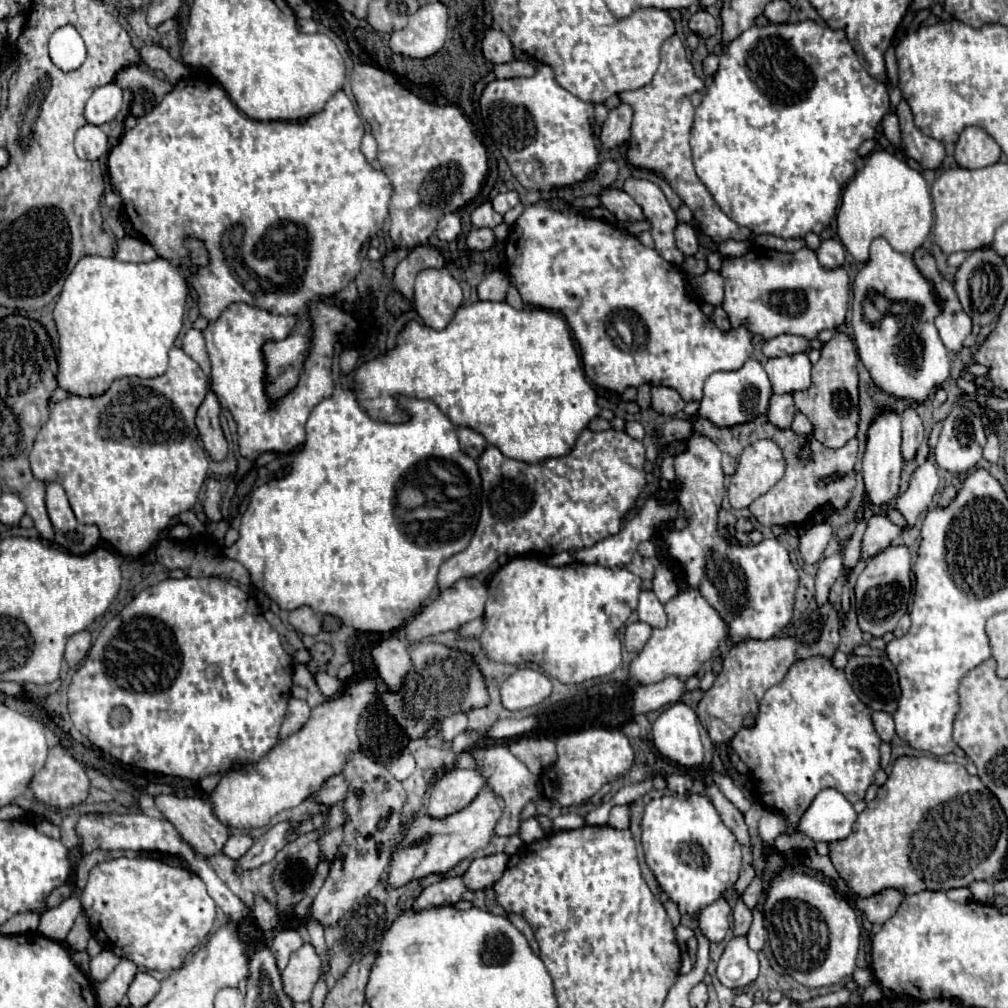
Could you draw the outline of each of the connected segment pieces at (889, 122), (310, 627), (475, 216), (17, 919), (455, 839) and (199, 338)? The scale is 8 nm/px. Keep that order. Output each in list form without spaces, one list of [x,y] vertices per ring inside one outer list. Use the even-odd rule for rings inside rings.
[[[887,113],[887,117],[883,119],[883,133],[895,147],[899,147],[899,125],[895,113]]]
[[[299,607],[289,613],[289,623],[301,635],[317,635],[321,631],[321,621],[323,617],[311,607]]]
[[[483,203],[483,205],[479,205],[479,207],[471,213],[471,221],[473,221],[473,225],[479,227],[479,229],[481,229],[481,227],[495,229],[497,225],[503,223],[503,215],[495,213],[495,211],[491,209],[491,203]]]
[[[21,913],[11,917],[3,927],[1,935],[23,935],[23,933],[35,933],[39,925],[39,913]]]
[[[485,785],[473,799],[473,803],[469,803],[463,811],[453,813],[451,817],[445,819],[433,819],[429,815],[415,817],[415,821],[409,827],[403,825],[405,839],[393,853],[387,873],[387,887],[399,887],[413,879],[427,877],[429,873],[447,873],[459,861],[483,849],[491,841],[501,813],[503,813],[503,799],[495,795],[489,785]]]
[[[189,329],[187,335],[183,337],[183,351],[203,369],[205,375],[211,375],[211,363],[207,357],[207,349],[205,349],[205,339],[203,333],[197,329]]]

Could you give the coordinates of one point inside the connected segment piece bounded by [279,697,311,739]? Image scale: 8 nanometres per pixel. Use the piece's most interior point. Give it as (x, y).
(297, 711)

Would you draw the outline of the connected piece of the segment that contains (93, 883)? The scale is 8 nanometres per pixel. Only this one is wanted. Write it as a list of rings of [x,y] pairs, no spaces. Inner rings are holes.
[[[140,854],[135,858],[122,856],[95,865],[89,873],[87,887],[81,893],[81,905],[89,917],[91,933],[103,949],[111,949],[115,955],[131,959],[137,967],[157,971],[179,969],[187,955],[211,933],[215,921],[215,901],[195,873]]]

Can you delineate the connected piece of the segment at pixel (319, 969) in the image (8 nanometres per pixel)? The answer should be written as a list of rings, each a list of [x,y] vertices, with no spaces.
[[[307,941],[303,943],[301,949],[297,949],[291,955],[285,973],[281,973],[281,977],[285,977],[283,979],[285,993],[293,1001],[309,1001],[311,991],[321,979],[321,975],[323,975],[323,959],[315,951],[315,947]]]

